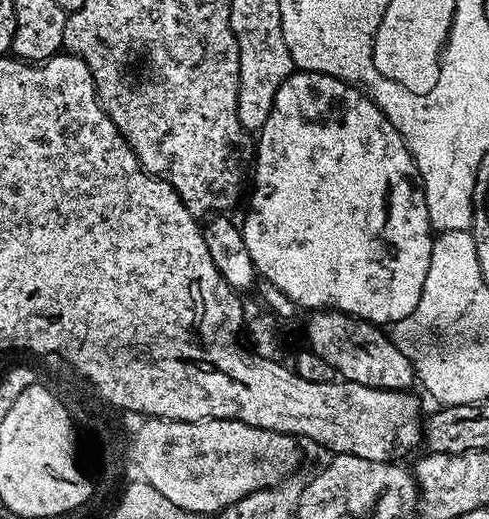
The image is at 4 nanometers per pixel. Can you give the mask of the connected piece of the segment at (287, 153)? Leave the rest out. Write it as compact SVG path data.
M298 70L286 77L276 92L276 100L272 100L272 112L268 112L264 128L256 134L256 161L252 166L252 189L249 194L250 207L246 210L246 219L240 222L244 244L248 244L248 256L252 256L255 271L271 281L280 292L284 292L287 303L307 306L306 310L310 312L336 310L351 314L379 328L404 320L404 316L408 316L416 304L420 304L420 292L424 288L424 276L428 276L435 235L428 220L428 208L422 195L418 169L411 147L407 146L383 110L357 85L311 70Z

